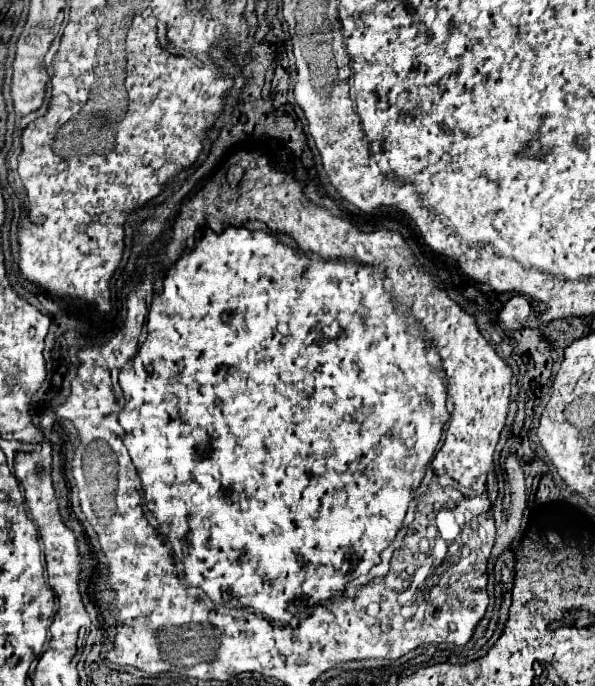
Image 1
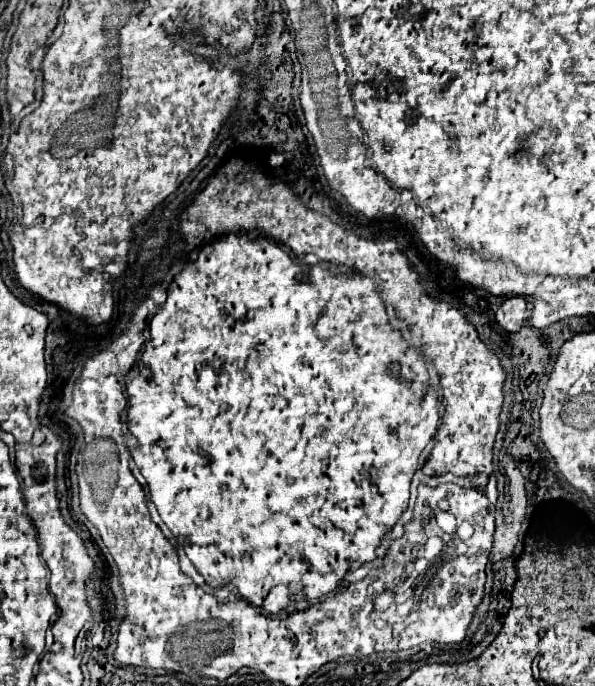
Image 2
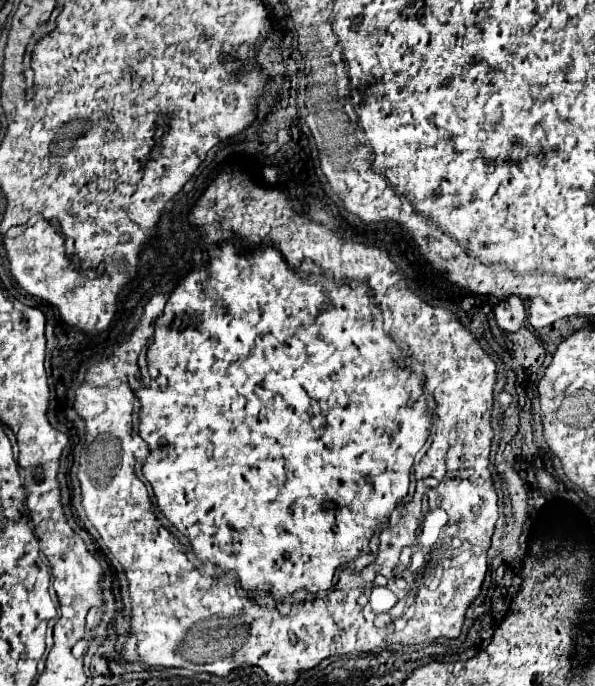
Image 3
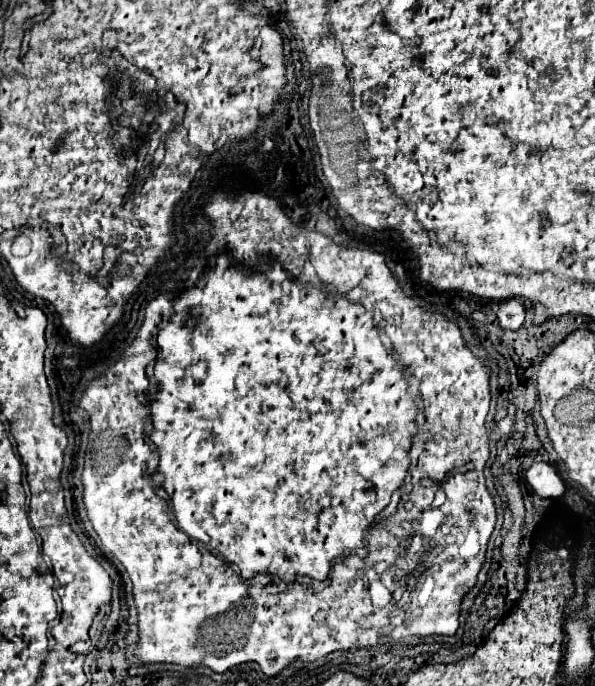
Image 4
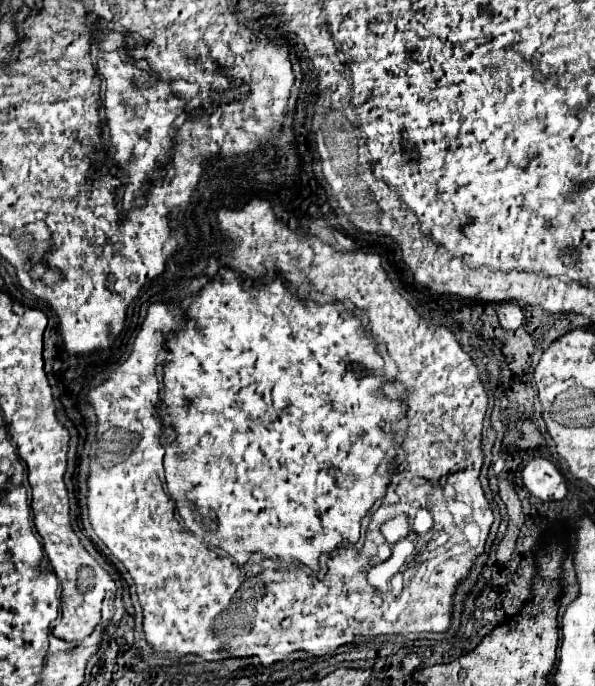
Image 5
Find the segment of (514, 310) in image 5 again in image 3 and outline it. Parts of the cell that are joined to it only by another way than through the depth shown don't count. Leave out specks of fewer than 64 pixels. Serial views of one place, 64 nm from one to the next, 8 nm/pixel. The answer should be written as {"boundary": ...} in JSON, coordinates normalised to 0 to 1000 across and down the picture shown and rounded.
{"boundary":[[[850,434],[834,449],[834,469],[847,484],[871,484],[884,466],[884,449],[874,434]]]}

